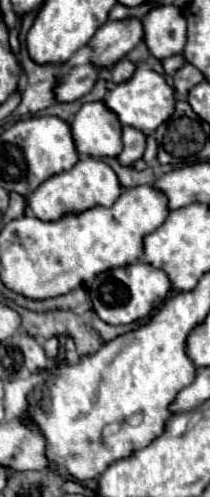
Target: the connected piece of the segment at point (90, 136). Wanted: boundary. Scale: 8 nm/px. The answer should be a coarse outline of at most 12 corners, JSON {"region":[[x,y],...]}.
{"region":[[87,102],[71,122],[79,154],[119,156],[123,124],[105,102]]}

